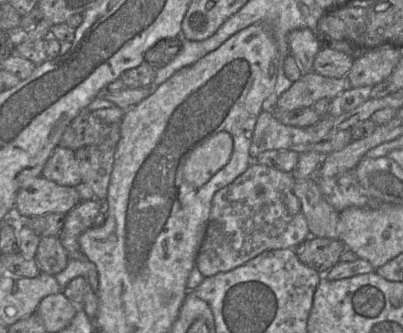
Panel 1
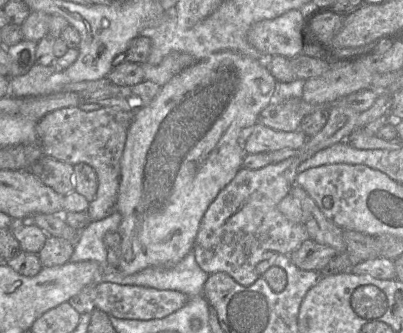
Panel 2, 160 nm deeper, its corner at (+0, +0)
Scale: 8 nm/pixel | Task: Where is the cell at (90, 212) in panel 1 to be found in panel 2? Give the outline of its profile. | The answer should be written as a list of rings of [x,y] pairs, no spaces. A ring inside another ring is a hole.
[[[66,107],[46,114],[37,122],[38,142],[44,155],[73,166],[85,163],[95,170],[98,190],[87,208],[92,221],[103,219],[116,211],[121,158],[133,117],[134,113],[111,107],[89,112],[80,107]]]

